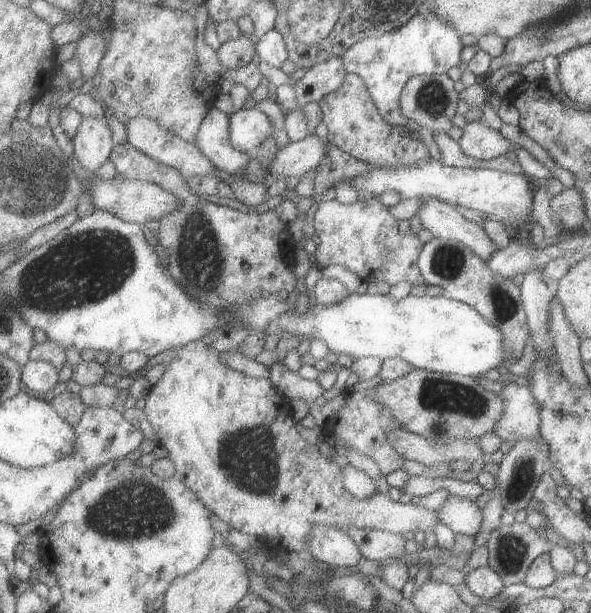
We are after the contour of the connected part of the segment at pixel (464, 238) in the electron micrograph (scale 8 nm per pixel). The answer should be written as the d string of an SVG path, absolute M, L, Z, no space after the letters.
M434 197L422 199L424 204L417 215L420 216L423 228L428 229L434 237L458 241L484 262L488 262L498 250L482 225L468 221L462 209Z

